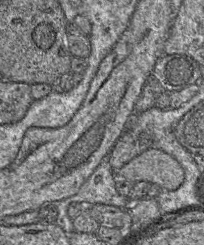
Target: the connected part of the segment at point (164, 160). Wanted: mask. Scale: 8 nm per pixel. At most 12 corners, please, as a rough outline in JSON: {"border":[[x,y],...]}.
{"border":[[154,146],[115,171],[133,183],[177,190],[181,164]]}

